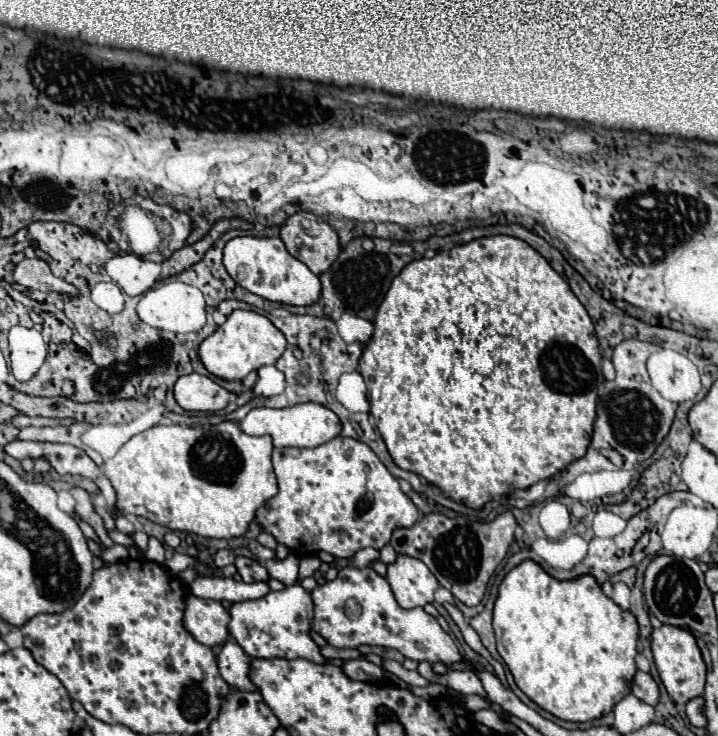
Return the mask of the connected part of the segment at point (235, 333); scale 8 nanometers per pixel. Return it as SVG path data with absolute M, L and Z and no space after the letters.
M232 311L224 325L220 325L200 345L200 359L204 367L222 379L244 379L250 371L258 371L260 365L272 365L286 349L286 337L274 323L256 311Z

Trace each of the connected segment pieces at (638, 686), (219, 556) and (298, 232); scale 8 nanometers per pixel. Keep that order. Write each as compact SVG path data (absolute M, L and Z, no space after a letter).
M636 671L630 689L632 689L632 693L636 693L636 697L640 697L642 701L648 701L648 705L656 705L656 701L658 701L658 685L652 679L650 673Z
M220 549L220 551L214 555L214 565L216 565L216 567L226 567L226 565L234 563L234 559L236 559L234 551L230 551L230 549Z
M310 211L290 215L280 229L280 239L288 253L298 257L314 275L324 273L340 253L338 233Z

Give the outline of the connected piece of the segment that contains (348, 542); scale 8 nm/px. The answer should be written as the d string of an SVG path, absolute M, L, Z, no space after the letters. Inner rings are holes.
M334 437L332 441L312 449L274 449L272 463L278 477L278 493L258 509L256 521L264 527L264 531L272 533L278 543L284 543L296 557L328 551L334 557L350 559L358 549L364 547L382 549L390 541L390 535L396 527L408 527L420 519L418 507L400 489L398 479L384 467L376 453L358 439Z

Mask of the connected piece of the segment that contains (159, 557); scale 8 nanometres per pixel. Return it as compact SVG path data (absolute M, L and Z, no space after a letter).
M150 537L150 541L148 541L148 549L146 549L144 557L146 557L146 559L150 559L150 561L156 561L158 565L164 565L164 561L166 561L164 553L166 553L164 543L162 543L162 541L158 541L156 537Z

